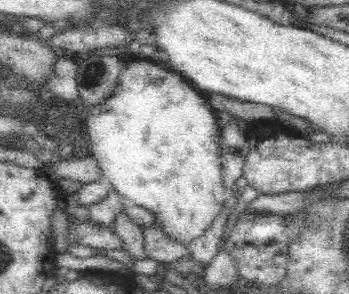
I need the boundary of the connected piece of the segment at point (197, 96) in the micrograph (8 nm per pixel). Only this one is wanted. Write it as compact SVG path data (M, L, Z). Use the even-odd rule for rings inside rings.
M133 54L122 58L112 94L100 104L87 107L86 123L92 156L116 192L157 212L161 216L158 224L188 243L204 233L204 226L213 222L227 197L220 178L220 126L208 100L192 86L181 72L170 68L165 59L144 60Z

